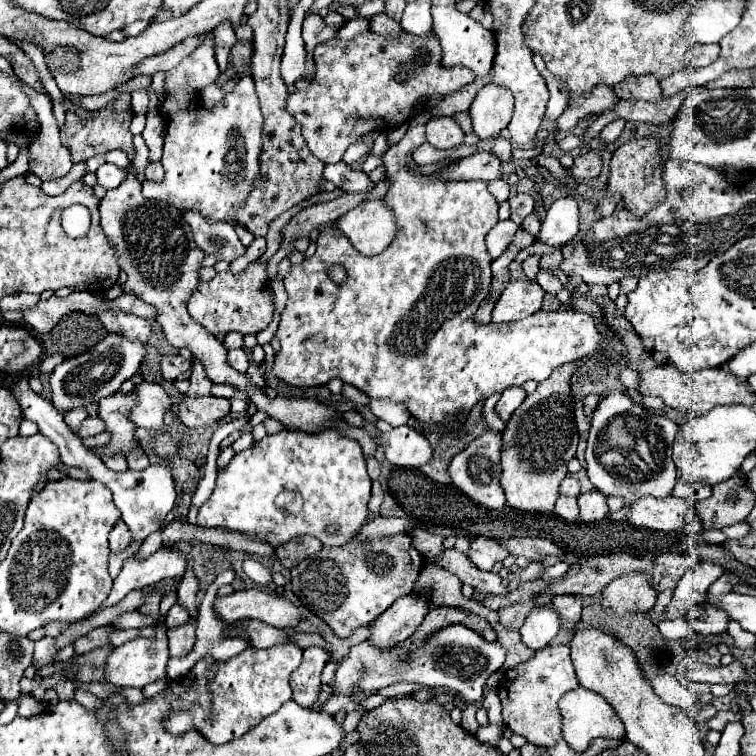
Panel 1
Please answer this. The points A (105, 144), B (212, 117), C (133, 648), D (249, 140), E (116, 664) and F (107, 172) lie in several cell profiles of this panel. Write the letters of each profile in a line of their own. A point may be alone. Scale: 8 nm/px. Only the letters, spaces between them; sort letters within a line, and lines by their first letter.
A
B D
C E
F

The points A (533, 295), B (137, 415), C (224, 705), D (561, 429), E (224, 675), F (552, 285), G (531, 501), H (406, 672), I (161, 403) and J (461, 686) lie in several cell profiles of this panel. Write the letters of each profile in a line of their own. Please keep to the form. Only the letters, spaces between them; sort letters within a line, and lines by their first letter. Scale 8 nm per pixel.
A
B I
C E
D G
F
H J

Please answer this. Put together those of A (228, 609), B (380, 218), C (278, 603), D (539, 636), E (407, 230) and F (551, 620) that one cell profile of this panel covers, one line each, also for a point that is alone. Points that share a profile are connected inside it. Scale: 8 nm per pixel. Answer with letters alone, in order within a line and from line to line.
A C
B
D F
E

